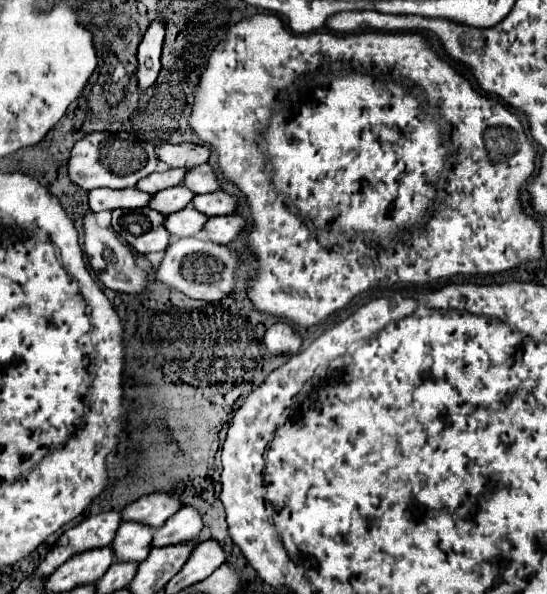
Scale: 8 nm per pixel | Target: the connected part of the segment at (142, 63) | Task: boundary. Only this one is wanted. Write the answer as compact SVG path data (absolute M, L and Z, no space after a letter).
M156 18L138 48L138 84L140 88L148 88L154 84L158 72L160 72L160 52L164 44L164 22Z

